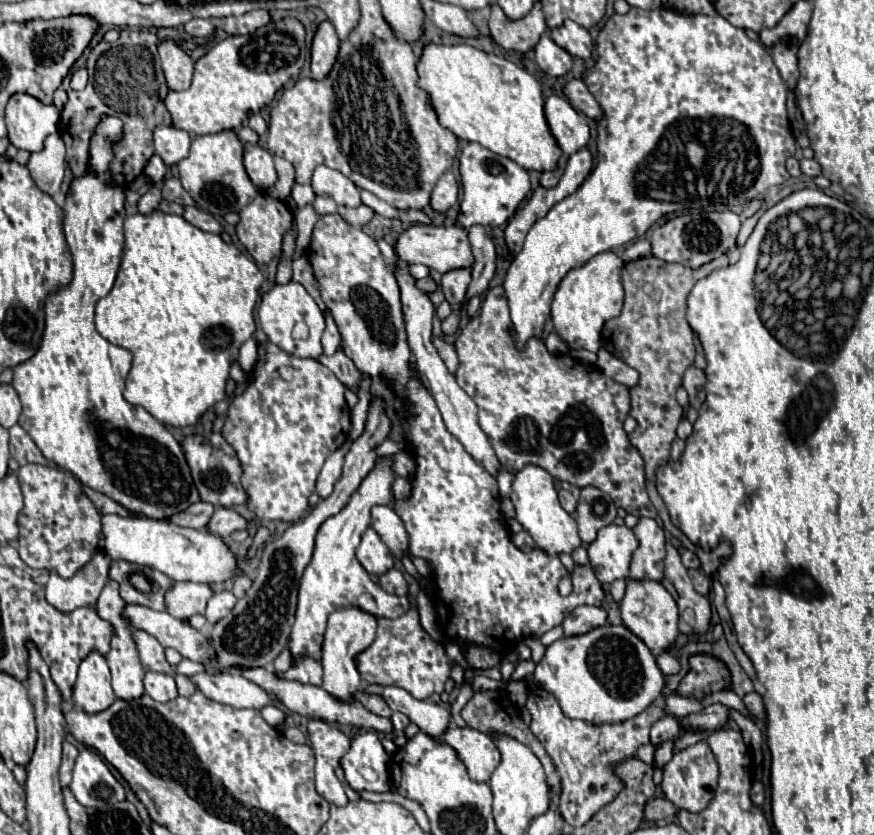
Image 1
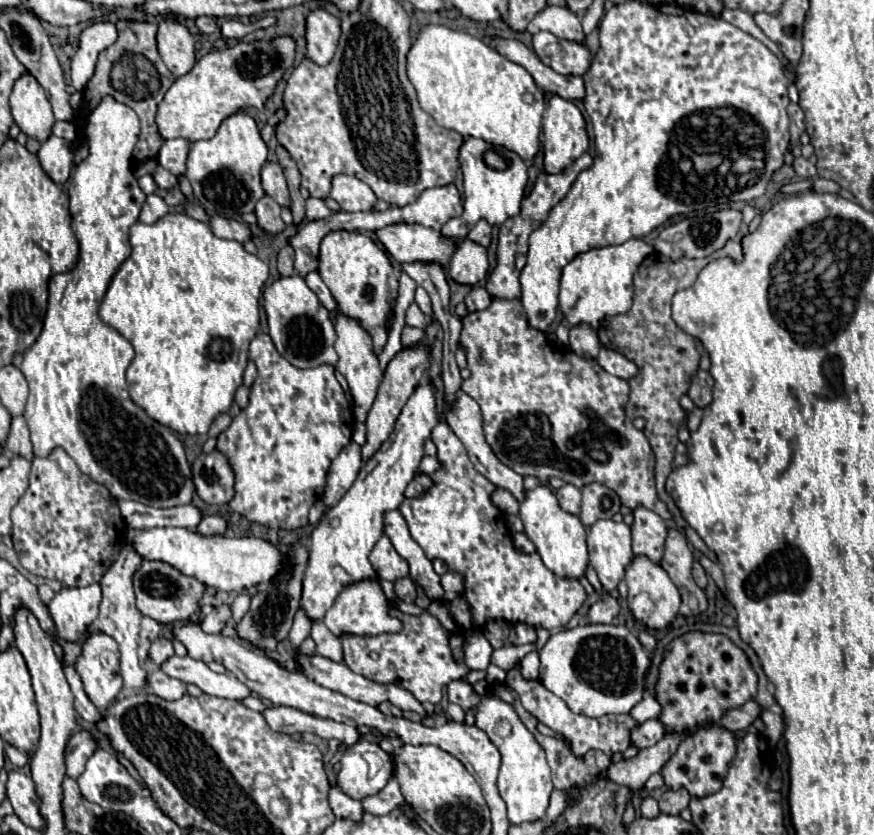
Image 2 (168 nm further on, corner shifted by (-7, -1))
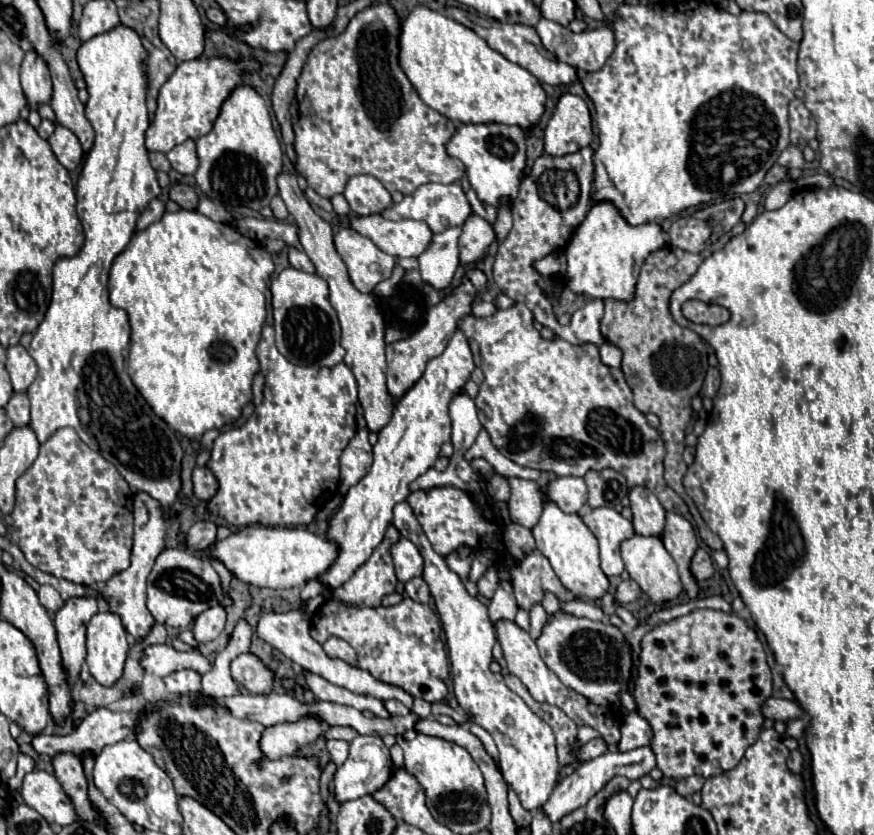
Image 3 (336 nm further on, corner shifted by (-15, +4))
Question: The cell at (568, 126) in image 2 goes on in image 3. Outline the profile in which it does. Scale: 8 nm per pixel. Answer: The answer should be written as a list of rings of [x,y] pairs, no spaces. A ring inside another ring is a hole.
[[[564,94],[544,130],[546,154],[564,156],[590,146],[594,138],[590,110],[580,96]]]

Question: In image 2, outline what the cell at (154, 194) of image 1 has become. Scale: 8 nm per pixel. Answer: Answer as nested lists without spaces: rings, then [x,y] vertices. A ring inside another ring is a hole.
[[[156,193],[148,195],[146,197],[146,203],[142,207],[142,213],[140,213],[140,221],[142,223],[156,223],[160,217],[164,217],[166,213],[170,211],[170,207],[164,203],[164,199]]]

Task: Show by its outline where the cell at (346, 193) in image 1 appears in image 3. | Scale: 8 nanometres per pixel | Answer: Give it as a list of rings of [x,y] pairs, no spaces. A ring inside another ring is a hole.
[[[366,174],[350,178],[344,190],[344,196],[352,212],[358,216],[378,214],[384,208],[392,206],[390,192],[374,176],[366,176]]]

